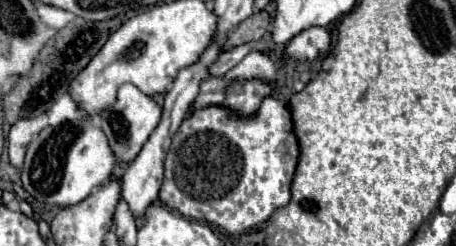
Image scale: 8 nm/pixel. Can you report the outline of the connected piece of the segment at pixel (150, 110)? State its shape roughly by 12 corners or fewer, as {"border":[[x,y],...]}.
{"border":[[133,84],[101,112],[117,160],[131,162],[161,120]]}

